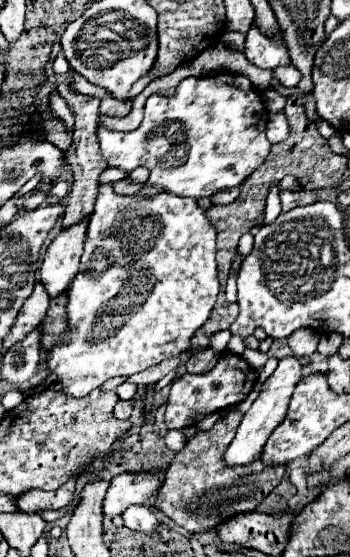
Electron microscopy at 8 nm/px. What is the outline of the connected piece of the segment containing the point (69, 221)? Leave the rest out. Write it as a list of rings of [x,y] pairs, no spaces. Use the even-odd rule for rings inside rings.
[[[58,84],[58,94],[66,100],[66,104],[70,106],[74,118],[76,118],[76,132],[74,132],[74,140],[72,146],[66,150],[66,162],[72,166],[74,172],[74,182],[72,182],[72,192],[68,196],[68,204],[66,204],[66,214],[62,218],[62,228],[70,228],[72,224],[80,222],[82,216],[90,216],[94,210],[94,202],[98,196],[98,176],[108,168],[106,158],[100,154],[100,146],[98,146],[98,138],[96,138],[96,128],[98,128],[98,118],[100,118],[100,100],[90,100],[84,94],[72,92],[68,84]]]

